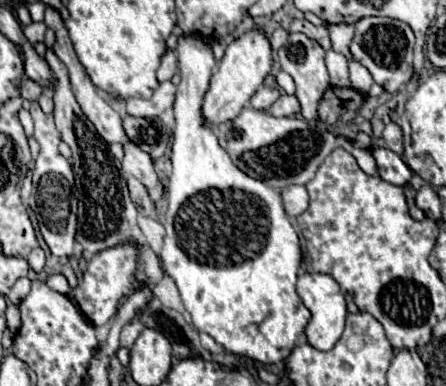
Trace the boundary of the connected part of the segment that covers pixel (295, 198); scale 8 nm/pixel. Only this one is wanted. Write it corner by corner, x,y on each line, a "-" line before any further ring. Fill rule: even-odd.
286,186
280,194
282,194
288,216
296,218
304,210
308,210
308,190
304,186

